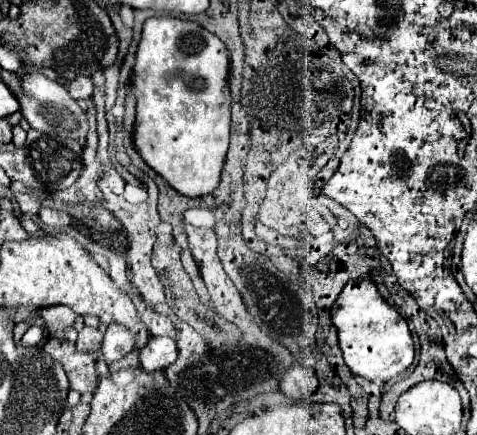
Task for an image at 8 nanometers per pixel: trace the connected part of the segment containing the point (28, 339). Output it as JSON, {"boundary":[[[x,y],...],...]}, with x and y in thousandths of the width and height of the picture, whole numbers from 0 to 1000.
{"boundary":[[[67,747],[67,752],[46,770],[46,793],[71,798],[71,793],[80,793],[80,789],[88,784],[88,775],[92,775],[88,752],[84,752],[84,747]]]}

